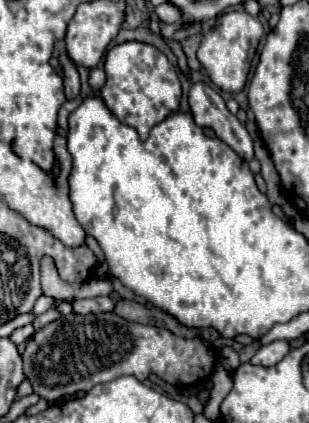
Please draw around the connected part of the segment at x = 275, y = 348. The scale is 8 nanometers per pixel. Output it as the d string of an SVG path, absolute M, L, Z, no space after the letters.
M276 340L270 344L260 346L260 350L252 356L252 364L264 364L264 366L272 366L276 362L280 362L286 354L290 352L290 342L288 340Z

